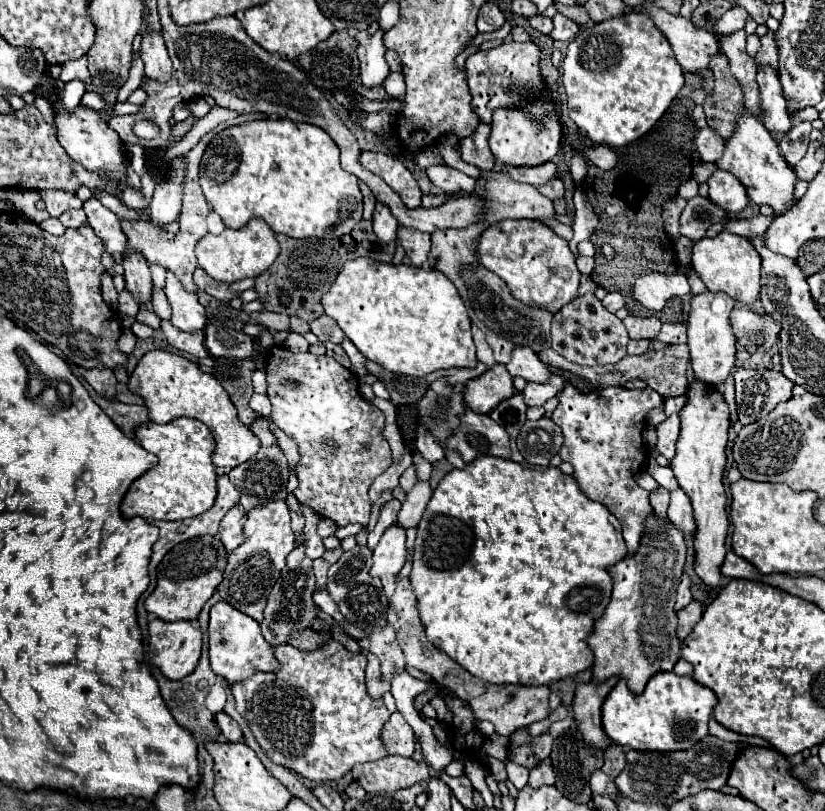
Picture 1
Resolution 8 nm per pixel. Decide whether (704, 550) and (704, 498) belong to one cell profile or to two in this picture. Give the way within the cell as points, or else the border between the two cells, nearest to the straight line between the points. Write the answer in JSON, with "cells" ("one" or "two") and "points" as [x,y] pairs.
{"cells":"one","points":[[712,520]]}

